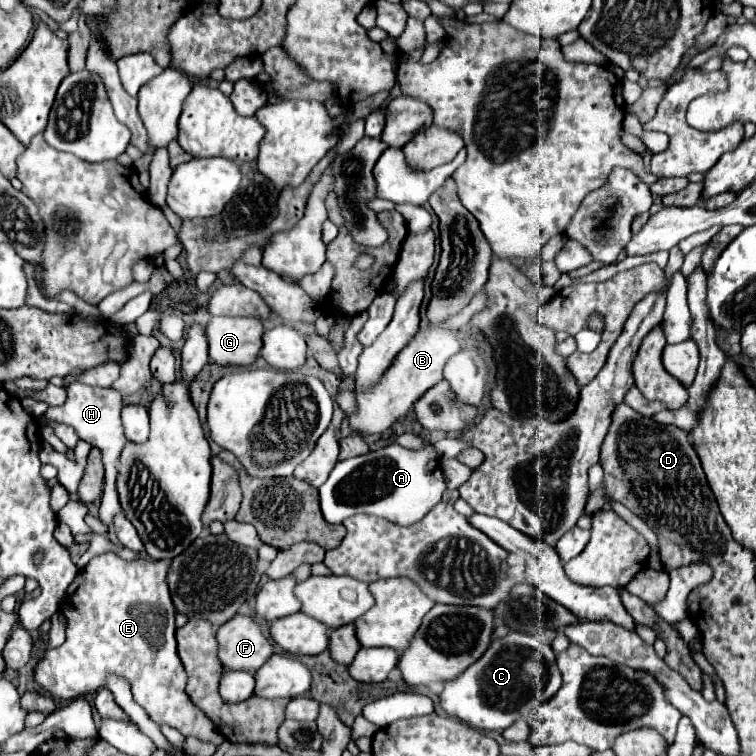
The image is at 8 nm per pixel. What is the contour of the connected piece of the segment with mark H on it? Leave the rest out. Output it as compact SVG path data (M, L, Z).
M71 382L67 388L67 402L57 408L49 408L43 418L73 426L75 432L79 434L81 440L89 442L91 446L99 448L103 452L103 464L105 464L105 490L101 496L101 506L99 506L99 518L103 524L113 526L115 516L121 512L119 504L119 494L117 494L117 474L119 474L119 456L123 448L127 446L127 438L123 432L123 422L121 422L121 398L113 388L97 388L97 386L87 386L81 382Z

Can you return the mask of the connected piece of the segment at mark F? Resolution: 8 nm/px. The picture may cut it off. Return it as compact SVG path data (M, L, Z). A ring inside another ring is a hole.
M233 616L217 630L219 658L227 670L257 672L271 656L273 644L263 636L261 626L251 616Z

